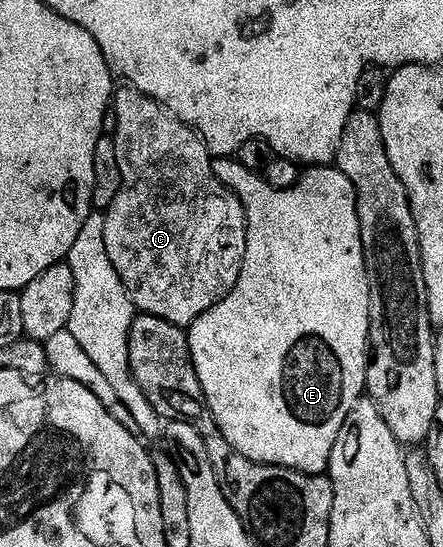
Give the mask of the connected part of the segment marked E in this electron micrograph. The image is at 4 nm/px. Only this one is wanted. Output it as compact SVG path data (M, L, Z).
M234 157L215 158L211 163L215 178L239 197L247 217L247 251L243 267L239 269L237 284L213 308L209 308L187 330L187 343L191 359L201 380L203 398L211 409L213 420L229 440L229 444L241 456L265 466L283 466L286 470L300 470L303 474L328 473L333 444L345 424L347 409L357 399L364 397L367 389L367 364L369 361L369 276L365 268L365 252L361 244L361 224L357 216L351 181L334 165L312 166L300 173L299 181L284 190L275 190L264 182L258 173L245 168Z

